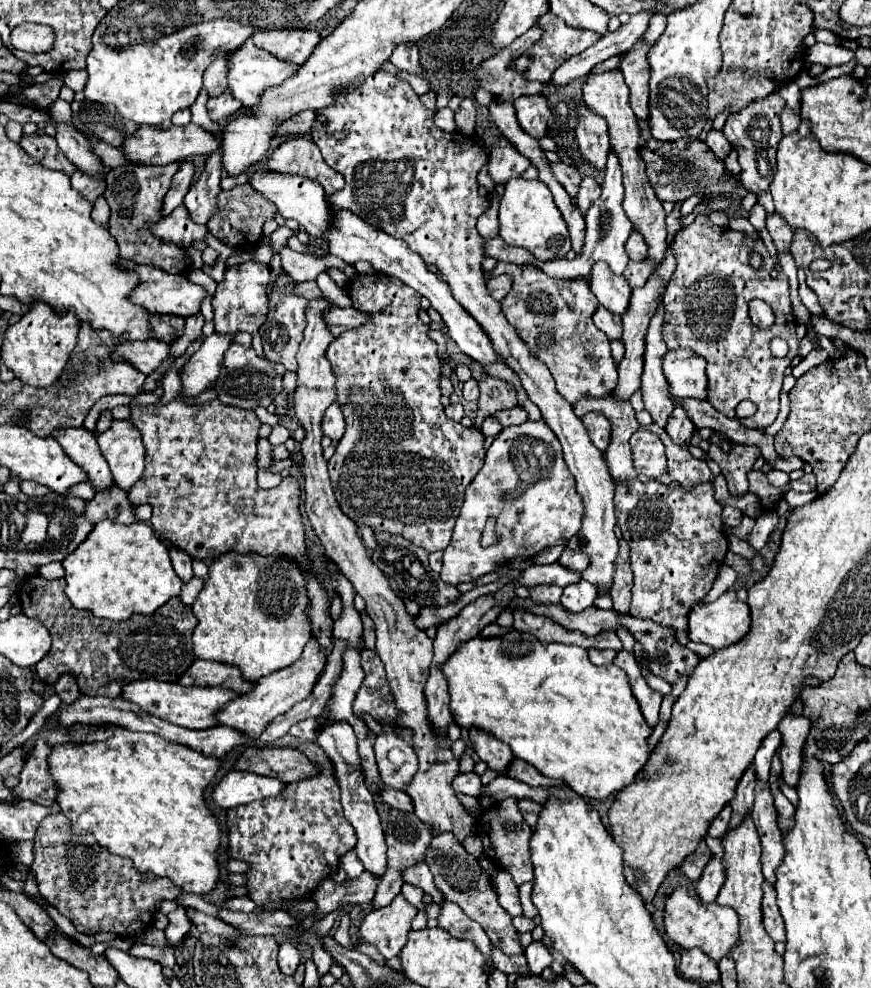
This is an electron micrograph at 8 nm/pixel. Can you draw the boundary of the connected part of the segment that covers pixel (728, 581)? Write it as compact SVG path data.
M727 564L721 566L719 576L717 576L717 580L715 580L715 584L713 584L713 588L711 588L711 592L709 592L701 602L707 604L707 602L711 602L711 600L717 600L723 592L727 592L729 588L733 588L735 582L737 582L737 574L735 574L735 570L733 570L731 566L727 566Z

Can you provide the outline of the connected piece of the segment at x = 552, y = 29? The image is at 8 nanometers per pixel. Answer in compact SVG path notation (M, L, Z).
M551 12L539 16L537 24L543 26L543 38L539 42L535 42L535 46L531 46L531 50L527 50L527 54L521 54L519 58L515 58L515 70L519 70L519 74L523 74L523 78L527 78L527 80L539 80L543 84L549 82L553 70L559 68L567 58L581 54L583 50L587 50L587 46L593 46L601 38L601 34L595 34L591 30L579 30L579 28L571 28L567 24L561 24L561 20Z

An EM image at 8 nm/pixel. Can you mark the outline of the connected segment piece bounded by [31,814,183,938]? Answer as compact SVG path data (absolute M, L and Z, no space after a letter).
M63 814L43 818L33 852L35 860L31 870L35 872L39 892L75 924L77 932L111 932L121 938L145 932L153 926L157 904L177 900L183 892L169 878L139 874L129 860L113 856L93 836L73 834Z

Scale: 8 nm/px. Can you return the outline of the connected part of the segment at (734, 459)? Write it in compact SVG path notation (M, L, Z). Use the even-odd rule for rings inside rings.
M709 442L709 458L715 460L727 478L729 492L739 496L747 492L747 472L753 468L755 460L759 458L759 448L757 446L743 446L731 442L731 450L725 452L721 446L715 446Z

